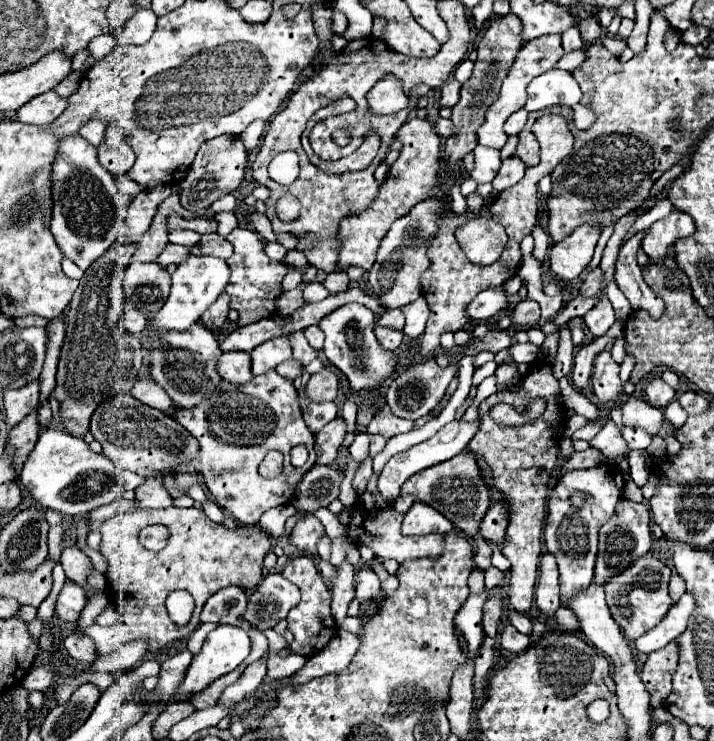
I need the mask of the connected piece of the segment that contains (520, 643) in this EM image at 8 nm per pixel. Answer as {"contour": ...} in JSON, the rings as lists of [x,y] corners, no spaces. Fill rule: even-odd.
{"contour":[[[506,624],[502,634],[500,634],[500,646],[508,652],[514,652],[514,654],[520,654],[526,650],[526,646],[530,646],[530,636],[526,634],[520,634],[514,626]]]}

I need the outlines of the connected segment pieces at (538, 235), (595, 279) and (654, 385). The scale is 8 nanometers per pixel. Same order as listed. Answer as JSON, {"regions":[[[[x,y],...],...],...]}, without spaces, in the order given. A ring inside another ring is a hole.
{"regions":[[[[536,226],[536,228],[532,230],[532,236],[534,236],[534,250],[532,250],[532,256],[534,256],[540,264],[544,264],[546,254],[548,254],[548,246],[550,246],[550,240],[548,240],[546,232],[544,232],[540,226]]],[[[594,268],[584,278],[584,282],[580,286],[580,294],[586,296],[586,298],[590,298],[590,296],[596,296],[598,290],[600,290],[600,268]]],[[[656,378],[656,380],[652,380],[652,382],[648,384],[646,396],[648,396],[648,402],[650,402],[652,406],[664,410],[664,408],[674,400],[676,390],[670,388],[662,378]]]]}

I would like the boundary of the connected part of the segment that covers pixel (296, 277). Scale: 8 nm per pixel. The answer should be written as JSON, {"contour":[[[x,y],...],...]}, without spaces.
{"contour":[[[290,270],[290,272],[286,274],[282,286],[284,286],[284,290],[294,290],[294,288],[298,288],[302,282],[304,282],[304,280],[302,280],[302,272],[300,272],[300,270]]]}

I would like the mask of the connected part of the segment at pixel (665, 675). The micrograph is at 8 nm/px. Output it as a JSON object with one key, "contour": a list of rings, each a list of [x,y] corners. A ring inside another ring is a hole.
{"contour":[[[670,642],[662,650],[648,654],[648,660],[640,670],[640,678],[650,694],[652,708],[664,706],[664,700],[668,698],[670,692],[670,680],[672,680],[672,672],[676,670],[676,664],[678,664],[676,642]]]}

